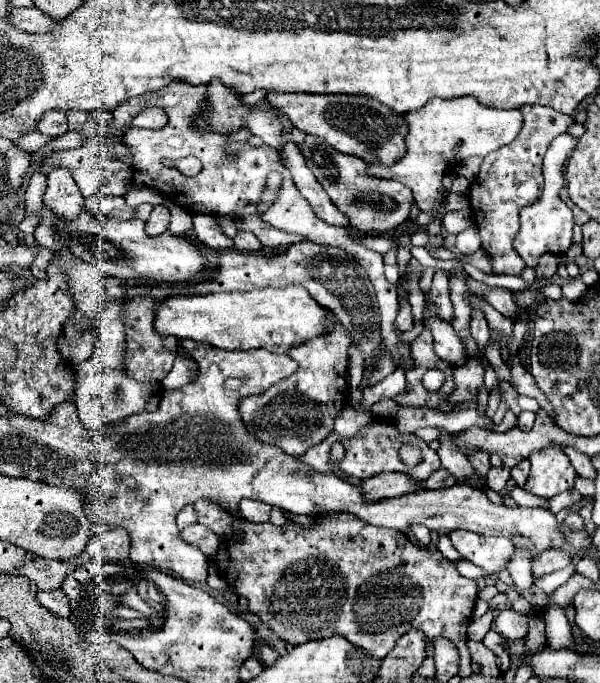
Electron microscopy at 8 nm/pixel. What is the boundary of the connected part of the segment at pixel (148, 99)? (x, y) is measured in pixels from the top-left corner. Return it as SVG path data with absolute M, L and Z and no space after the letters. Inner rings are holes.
M174 80L168 88L160 92L150 92L124 104L112 112L112 120L104 124L110 134L92 134L82 142L82 146L62 152L52 152L40 160L38 172L48 174L52 168L68 168L76 180L84 198L90 196L126 196L130 188L152 188L166 198L184 204L194 214L210 216L230 216L240 220L258 214L256 202L266 186L266 176L272 170L286 170L280 164L280 156L270 146L250 146L246 142L228 142L228 134L220 132L200 132L194 122L196 116L208 104L206 84L184 84L184 80ZM158 106L166 112L168 124L160 130L148 128L128 128L130 120L144 108ZM230 152L240 152L230 158ZM184 156L196 156L202 162L202 172L194 178L186 178L174 162Z

